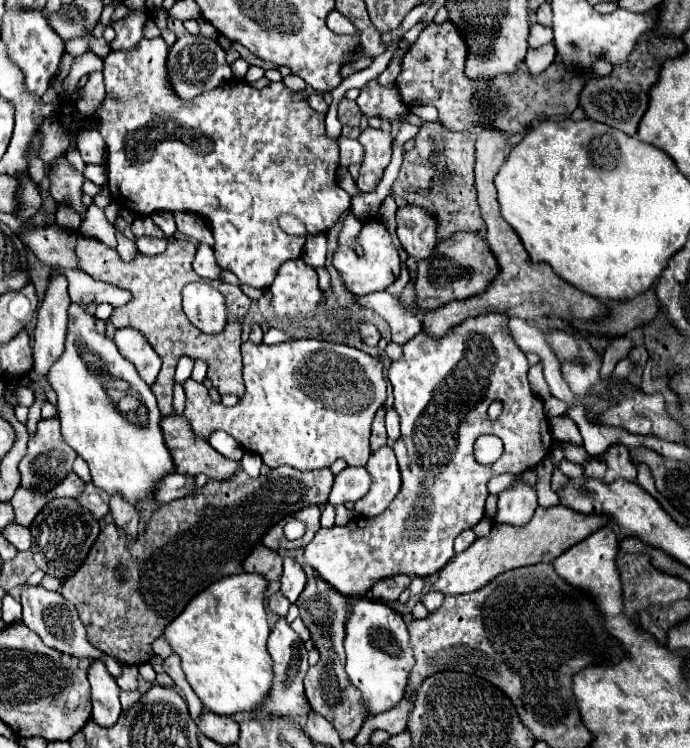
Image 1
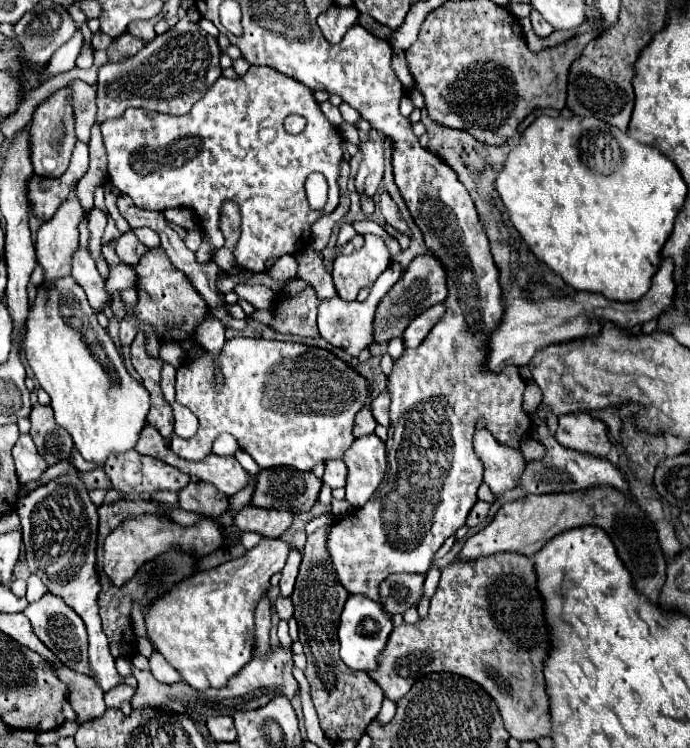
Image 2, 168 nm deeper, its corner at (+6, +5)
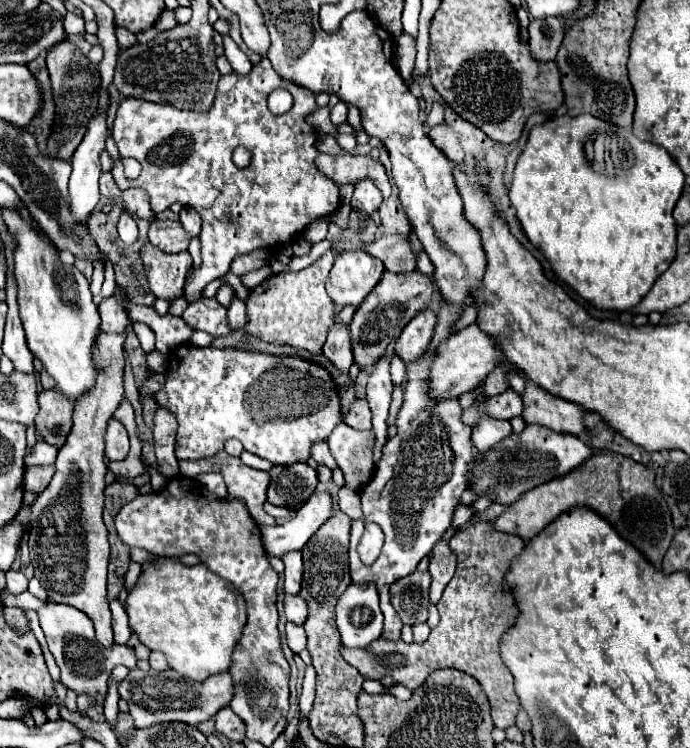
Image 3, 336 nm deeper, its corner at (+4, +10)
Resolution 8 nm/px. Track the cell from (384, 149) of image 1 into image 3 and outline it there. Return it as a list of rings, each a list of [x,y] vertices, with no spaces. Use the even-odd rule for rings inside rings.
[[[364,178],[356,184],[356,190],[354,190],[354,196],[352,196],[350,204],[354,206],[354,210],[358,210],[366,218],[380,206],[380,202],[382,202],[382,194],[376,188],[374,180]]]

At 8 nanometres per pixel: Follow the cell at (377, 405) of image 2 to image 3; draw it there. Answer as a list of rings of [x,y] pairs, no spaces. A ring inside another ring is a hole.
[[[380,358],[376,364],[376,370],[372,372],[368,380],[368,392],[366,400],[372,410],[372,430],[376,435],[374,446],[374,462],[378,463],[382,456],[382,448],[386,444],[386,420],[390,410],[390,398],[392,398],[392,380],[390,380],[390,368],[388,358]]]

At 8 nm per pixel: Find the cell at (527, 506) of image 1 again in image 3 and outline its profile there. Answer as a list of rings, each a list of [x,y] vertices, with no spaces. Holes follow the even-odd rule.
[[[482,418],[472,432],[472,442],[480,452],[488,452],[492,446],[500,444],[506,436],[512,434],[512,426],[506,420]]]

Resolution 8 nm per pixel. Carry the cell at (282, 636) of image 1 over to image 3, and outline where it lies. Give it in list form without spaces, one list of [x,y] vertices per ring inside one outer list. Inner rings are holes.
[[[136,668],[126,676],[126,680],[120,682],[118,692],[130,704],[130,714],[134,718],[136,728],[146,728],[156,722],[172,722],[172,720],[196,726],[204,720],[210,720],[218,710],[226,708],[232,702],[234,680],[230,672],[210,676],[204,682],[194,682],[180,676],[176,670],[144,672]]]

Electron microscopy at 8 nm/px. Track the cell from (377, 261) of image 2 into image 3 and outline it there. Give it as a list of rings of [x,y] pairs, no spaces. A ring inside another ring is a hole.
[[[344,250],[334,260],[326,280],[326,292],[336,306],[358,306],[380,282],[384,270],[382,260],[362,250]]]

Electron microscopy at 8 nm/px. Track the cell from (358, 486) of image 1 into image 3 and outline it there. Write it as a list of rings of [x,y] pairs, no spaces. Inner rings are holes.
[[[324,442],[324,444],[316,444],[316,448],[312,448],[312,458],[314,458],[318,464],[324,464],[324,466],[328,466],[330,470],[334,470],[334,468],[338,466],[326,442]]]

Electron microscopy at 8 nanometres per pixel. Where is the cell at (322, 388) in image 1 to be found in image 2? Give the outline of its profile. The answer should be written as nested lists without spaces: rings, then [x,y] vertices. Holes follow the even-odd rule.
[[[236,337],[224,343],[218,359],[214,361],[212,353],[204,353],[200,359],[186,359],[176,373],[176,401],[188,407],[200,421],[200,427],[194,437],[182,439],[172,435],[170,449],[188,461],[202,461],[210,455],[214,439],[226,431],[236,437],[240,447],[262,467],[280,467],[292,465],[300,471],[312,471],[314,465],[324,463],[328,459],[342,459],[344,449],[348,449],[354,441],[352,425],[356,413],[364,407],[370,397],[370,389],[366,379],[360,377],[352,367],[348,367],[342,359],[332,353],[308,347],[300,343],[286,341],[266,341],[266,339],[248,339]],[[216,363],[220,365],[220,375],[224,377],[224,385],[216,387]]]

